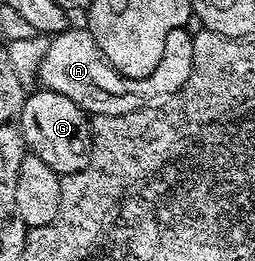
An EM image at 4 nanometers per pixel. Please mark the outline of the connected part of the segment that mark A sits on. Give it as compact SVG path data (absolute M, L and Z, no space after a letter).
M82 26L74 27L54 36L48 42L45 57L41 57L37 83L40 88L69 97L69 101L91 115L124 115L150 108L176 95L185 81L189 81L189 73L193 73L195 36L190 35L185 27L173 29L173 33L165 37L165 54L157 64L157 69L153 69L149 77L140 79L117 73L117 69L109 65L101 49L97 49L97 41L93 41L89 32Z

